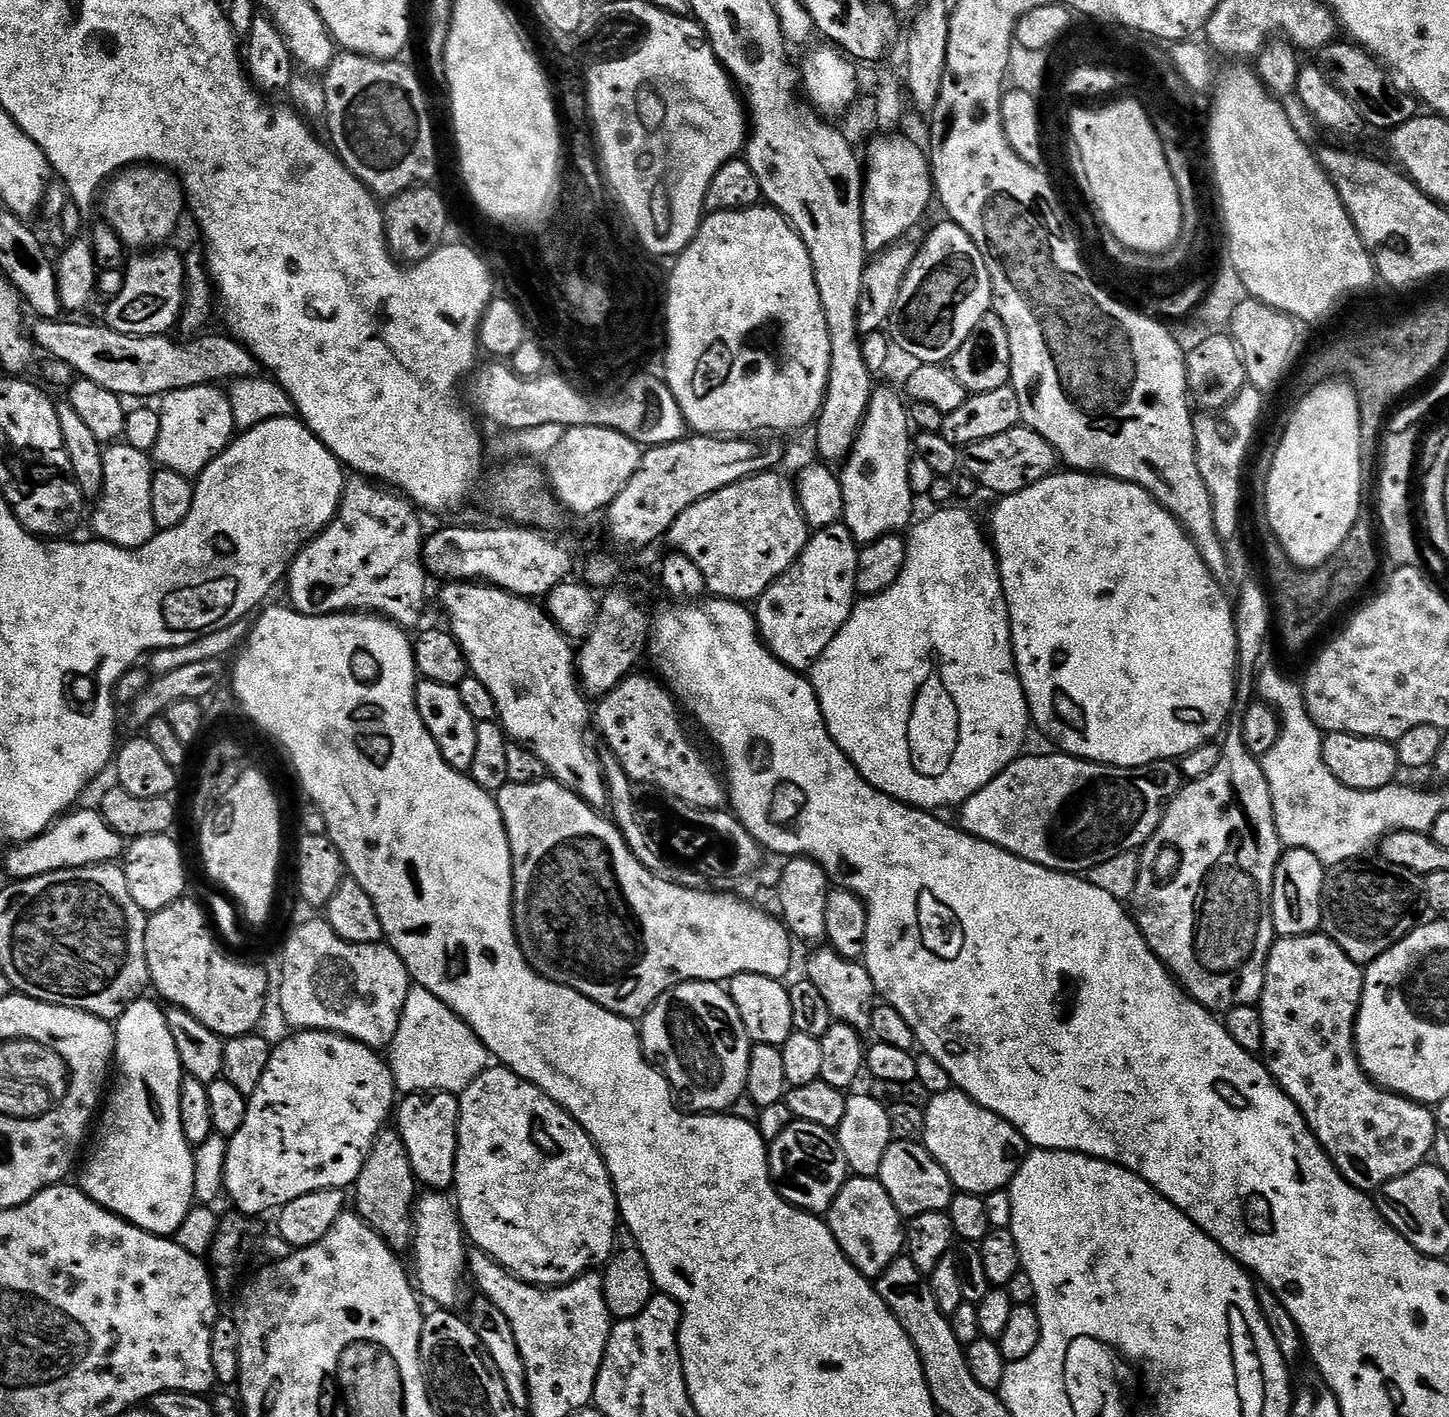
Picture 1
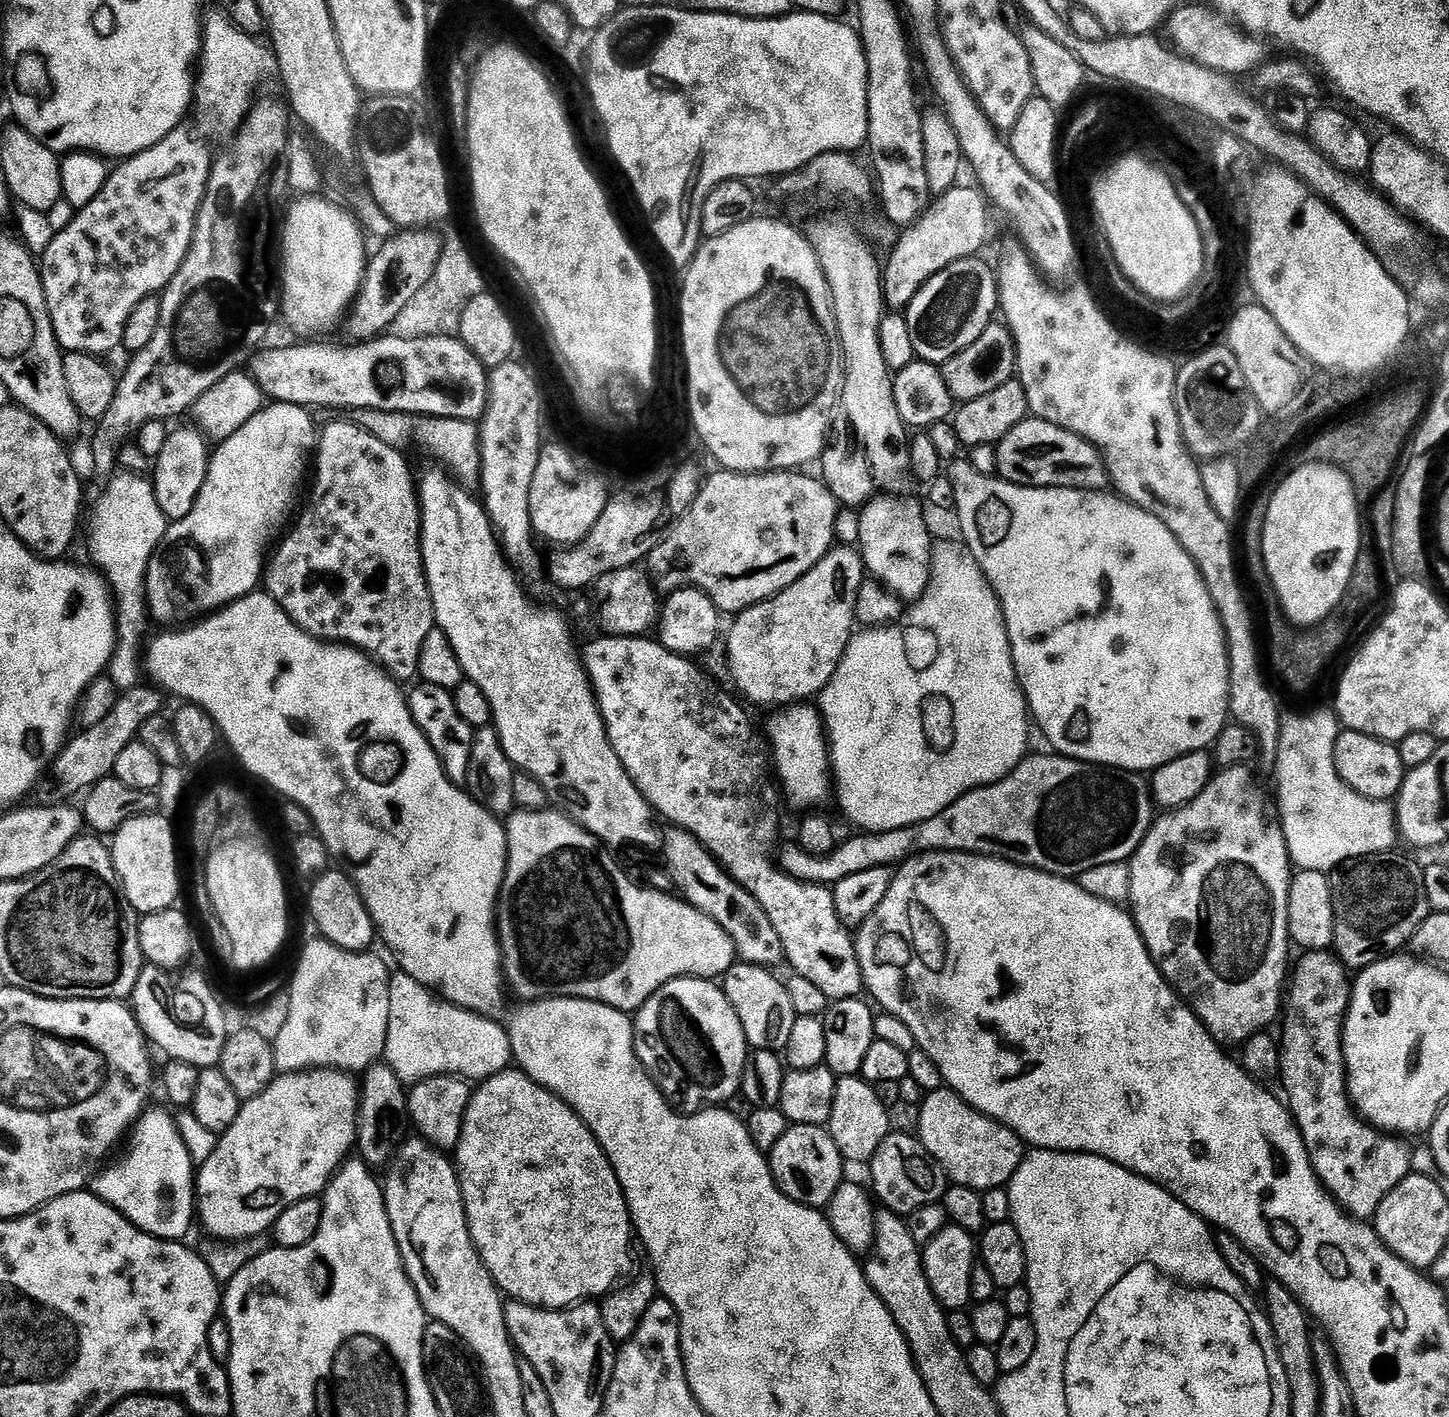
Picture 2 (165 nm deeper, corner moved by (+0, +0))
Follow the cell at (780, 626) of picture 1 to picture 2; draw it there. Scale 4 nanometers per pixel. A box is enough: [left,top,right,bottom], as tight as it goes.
[728,546,865,706]

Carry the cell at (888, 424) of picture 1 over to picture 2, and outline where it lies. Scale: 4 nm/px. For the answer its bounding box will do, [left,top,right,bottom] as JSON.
[858,495,934,602]

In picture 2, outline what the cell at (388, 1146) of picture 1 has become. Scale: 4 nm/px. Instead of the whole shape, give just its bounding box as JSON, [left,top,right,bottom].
[355,1062,410,1169]

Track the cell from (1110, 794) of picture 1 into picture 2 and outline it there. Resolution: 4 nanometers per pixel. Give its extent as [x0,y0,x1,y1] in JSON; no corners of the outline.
[774,755,1154,886]

